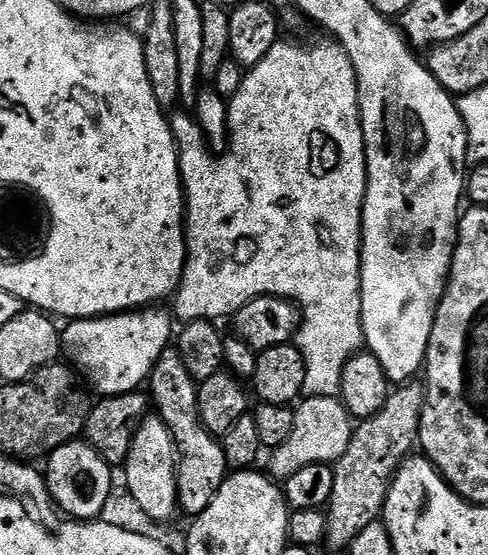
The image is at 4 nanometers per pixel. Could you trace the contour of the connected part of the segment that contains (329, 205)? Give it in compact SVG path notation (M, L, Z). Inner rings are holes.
M280 40L276 42L273 48L269 48L269 56L265 56L265 60L261 60L261 64L250 67L243 75L243 83L237 93L229 99L227 108L227 133L229 141L226 150L216 156L209 149L207 139L204 138L201 128L196 124L194 117L190 113L179 114L175 112L170 115L171 135L175 141L175 148L179 151L179 176L183 179L183 192L185 195L185 233L187 235L187 263L183 269L183 278L179 282L179 288L173 295L173 314L176 319L180 318L180 323L186 324L196 322L197 320L220 320L219 318L230 319L245 304L249 304L249 300L260 298L268 294L274 298L285 298L289 302L294 302L299 308L301 321L299 323L299 332L297 335L297 345L301 356L305 360L305 384L303 385L303 394L313 398L333 398L339 393L339 385L341 384L341 372L345 368L345 364L354 354L360 353L364 349L363 341L363 325L361 324L361 280L359 273L361 272L361 248L363 247L363 197L367 191L367 153L363 147L363 125L359 119L359 89L357 88L357 80L355 79L355 69L349 60L349 56L343 47L334 40L326 40L327 42L315 42L312 46L298 46L295 42L286 42Z

